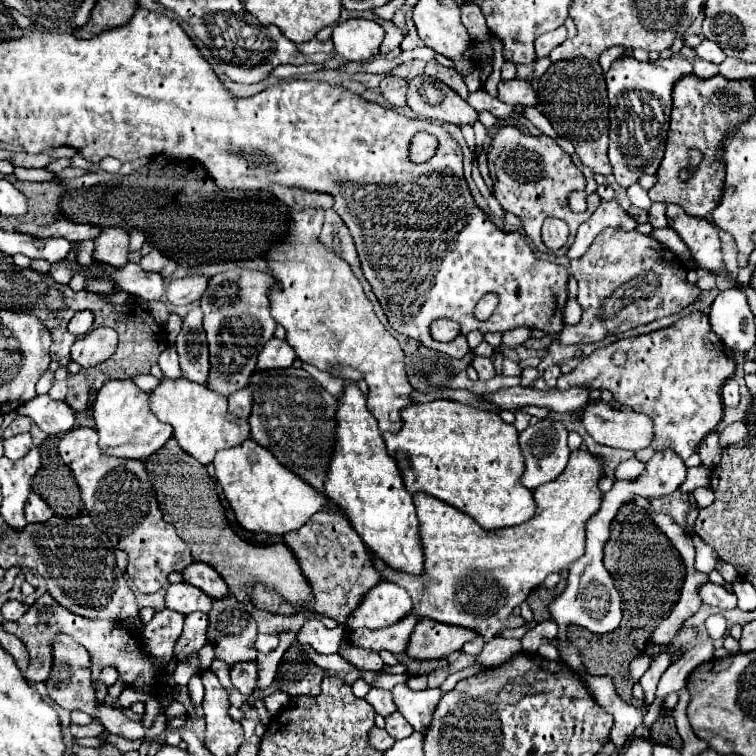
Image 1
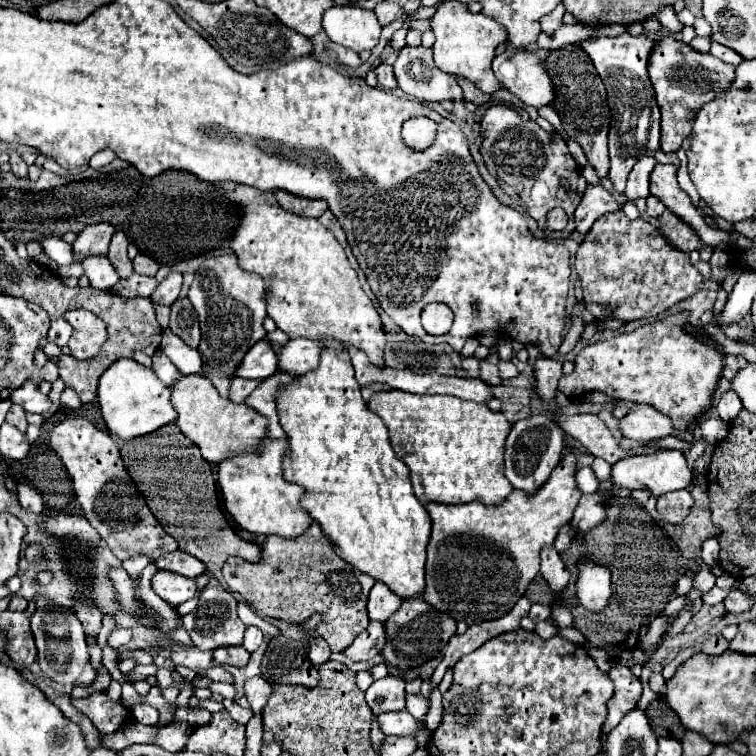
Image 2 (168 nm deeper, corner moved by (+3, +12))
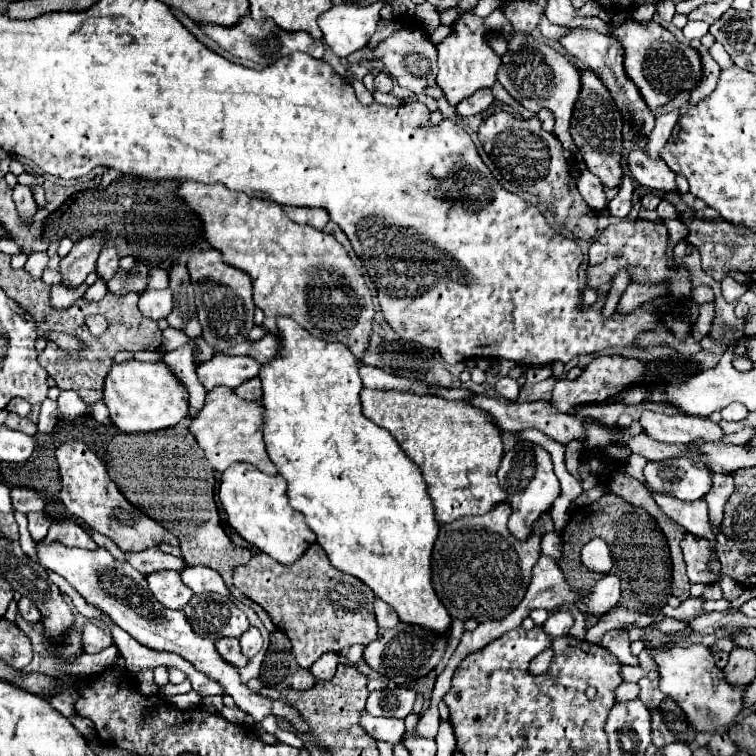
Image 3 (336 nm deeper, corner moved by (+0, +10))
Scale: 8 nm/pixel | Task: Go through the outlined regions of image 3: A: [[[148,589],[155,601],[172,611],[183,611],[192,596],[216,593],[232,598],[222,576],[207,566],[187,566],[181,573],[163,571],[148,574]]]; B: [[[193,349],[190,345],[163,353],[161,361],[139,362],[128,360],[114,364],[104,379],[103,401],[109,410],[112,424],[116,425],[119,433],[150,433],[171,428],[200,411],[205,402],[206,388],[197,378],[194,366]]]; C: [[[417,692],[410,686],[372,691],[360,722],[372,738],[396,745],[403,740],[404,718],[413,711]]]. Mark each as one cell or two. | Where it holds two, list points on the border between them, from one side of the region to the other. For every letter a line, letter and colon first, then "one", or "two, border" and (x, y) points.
A: two, border (181, 573), (181, 579), (195, 594)
B: two, border (161, 360), (186, 391), (188, 395), (189, 416)
C: two, border (366, 712), (374, 716), (393, 716), (403, 719)

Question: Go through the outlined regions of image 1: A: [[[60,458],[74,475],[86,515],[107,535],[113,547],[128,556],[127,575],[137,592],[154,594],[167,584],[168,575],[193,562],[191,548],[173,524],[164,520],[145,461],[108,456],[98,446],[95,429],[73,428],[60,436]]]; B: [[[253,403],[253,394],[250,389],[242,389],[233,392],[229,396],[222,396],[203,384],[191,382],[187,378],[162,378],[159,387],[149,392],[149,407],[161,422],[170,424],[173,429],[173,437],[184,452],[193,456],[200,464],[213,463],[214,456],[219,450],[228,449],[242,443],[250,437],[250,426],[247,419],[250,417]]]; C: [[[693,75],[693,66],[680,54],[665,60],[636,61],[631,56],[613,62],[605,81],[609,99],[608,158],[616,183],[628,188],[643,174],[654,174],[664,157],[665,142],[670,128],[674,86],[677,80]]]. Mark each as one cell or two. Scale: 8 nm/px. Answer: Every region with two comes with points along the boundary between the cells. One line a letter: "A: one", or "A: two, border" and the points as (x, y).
A: one
B: two, border (227, 396), (226, 409), (236, 417), (246, 420)
C: one

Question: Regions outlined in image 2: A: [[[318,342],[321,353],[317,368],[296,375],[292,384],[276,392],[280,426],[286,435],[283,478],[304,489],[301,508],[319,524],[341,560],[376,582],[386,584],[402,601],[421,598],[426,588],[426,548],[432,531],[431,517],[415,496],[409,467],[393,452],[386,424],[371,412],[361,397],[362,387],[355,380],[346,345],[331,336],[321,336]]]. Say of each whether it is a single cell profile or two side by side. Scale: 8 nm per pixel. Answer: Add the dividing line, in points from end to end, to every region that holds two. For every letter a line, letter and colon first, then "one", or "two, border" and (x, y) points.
A: one

